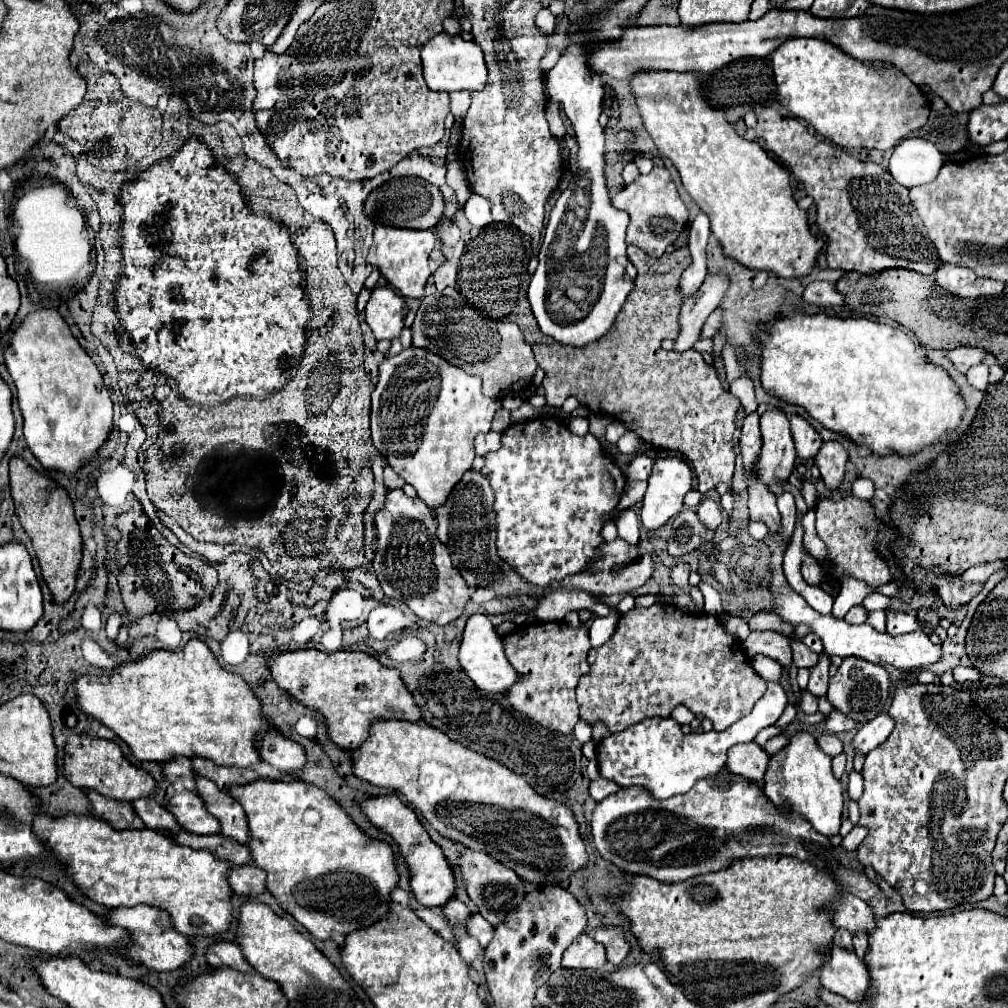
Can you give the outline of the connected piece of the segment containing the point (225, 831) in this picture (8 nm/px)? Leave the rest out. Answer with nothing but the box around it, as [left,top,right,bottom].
[196,775,248,845]

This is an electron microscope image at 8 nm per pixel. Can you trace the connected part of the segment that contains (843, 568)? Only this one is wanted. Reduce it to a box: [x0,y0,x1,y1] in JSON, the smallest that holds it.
[816,497,892,585]

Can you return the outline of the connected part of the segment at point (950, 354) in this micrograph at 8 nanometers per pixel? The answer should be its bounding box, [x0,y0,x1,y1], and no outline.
[944,347,986,373]

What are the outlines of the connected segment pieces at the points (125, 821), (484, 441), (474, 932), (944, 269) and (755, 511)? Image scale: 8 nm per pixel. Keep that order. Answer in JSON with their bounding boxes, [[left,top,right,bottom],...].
[[84,789,144,829],[474,431,500,455],[466,913,492,947],[934,265,1006,297],[746,471,780,535]]

